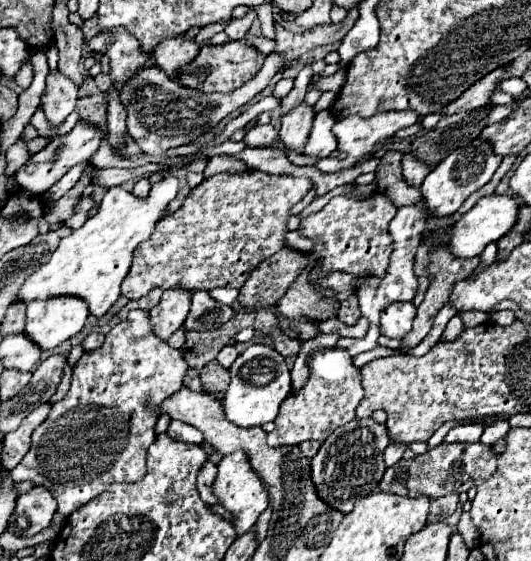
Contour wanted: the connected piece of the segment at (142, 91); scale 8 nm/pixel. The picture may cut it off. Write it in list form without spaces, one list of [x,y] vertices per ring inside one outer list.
[[[277,52],[267,54],[261,70],[251,80],[247,80],[247,84],[243,84],[241,88],[229,94],[207,94],[201,90],[183,88],[177,80],[171,80],[157,66],[143,68],[139,74],[135,74],[135,78],[127,80],[127,86],[119,90],[119,98],[127,112],[127,132],[145,154],[153,154],[153,156],[157,156],[159,148],[161,148],[159,154],[163,154],[167,148],[187,144],[201,132],[213,128],[221,118],[237,110],[245,102],[249,102],[255,94],[259,94],[269,84],[269,80],[277,74],[283,60],[285,60],[283,54]]]

